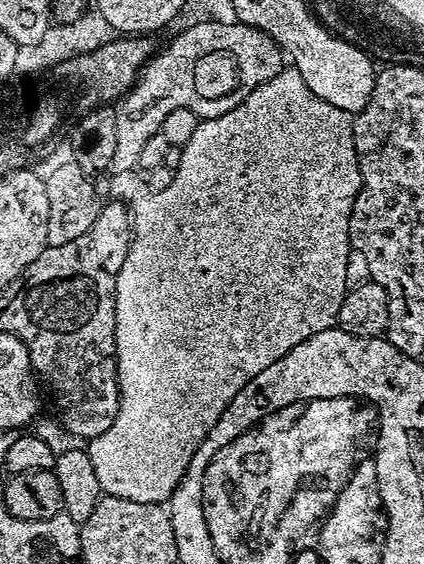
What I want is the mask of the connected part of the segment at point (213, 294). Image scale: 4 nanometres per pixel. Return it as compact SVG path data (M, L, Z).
M284 68L279 74L272 76L272 80L257 86L243 102L236 104L236 108L232 108L232 112L224 112L224 116L201 119L196 132L192 132L192 140L188 140L188 144L181 147L179 154L182 155L178 158L178 164L176 163L173 167L174 179L172 184L165 188L164 192L156 192L155 194L142 192L142 195L135 200L134 206L132 202L130 247L128 248L128 256L124 256L124 264L120 268L116 288L114 289L114 299L116 300L116 328L114 329L116 352L114 355L118 358L118 420L116 423L116 435L118 434L118 490L116 490L116 494L119 498L159 504L165 503L172 497L174 489L181 484L182 477L186 474L192 456L200 448L203 440L212 432L212 428L220 420L220 416L226 411L228 404L232 404L236 392L240 392L240 388L244 388L244 384L248 384L248 380L252 380L257 374L264 372L264 368L268 368L268 364L276 364L276 360L280 360L280 356L284 356L289 350L296 348L296 344L308 340L308 336L316 336L316 332L335 329L340 304L344 304L344 296L348 289L346 277L350 274L350 258L352 259L348 220L352 216L352 208L358 195L358 189L362 187L362 177L360 176L358 157L354 147L354 119L352 115L336 108L336 104L328 104L328 100L320 100L320 96L316 96L316 92L312 92L312 88L308 88L308 84L304 84L304 76L300 76L300 72L293 68Z

